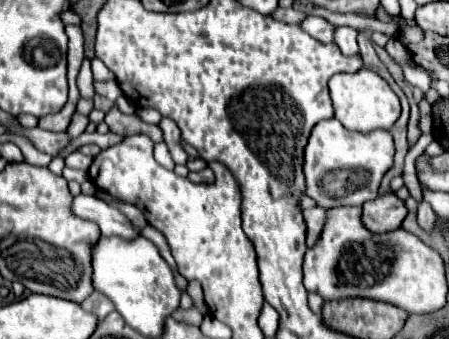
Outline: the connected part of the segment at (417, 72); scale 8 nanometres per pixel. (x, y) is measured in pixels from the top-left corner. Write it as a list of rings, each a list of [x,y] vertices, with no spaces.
[[[407,60],[401,63],[401,67],[402,71],[404,71],[404,77],[406,77],[406,81],[410,85],[420,87],[424,93],[430,89],[430,77],[426,75],[426,71],[422,71],[418,67],[412,67]]]

